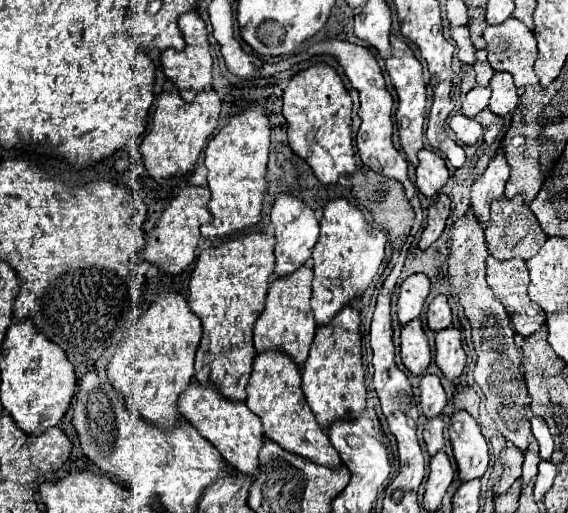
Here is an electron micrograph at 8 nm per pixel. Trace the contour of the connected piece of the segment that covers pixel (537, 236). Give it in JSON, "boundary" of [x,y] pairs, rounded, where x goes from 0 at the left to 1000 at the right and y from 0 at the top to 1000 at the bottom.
{"boundary":[[[903,384],[903,388],[875,388],[864,396],[864,427],[854,442],[854,470],[857,485],[871,505],[931,505],[935,497],[945,497],[952,478],[963,470],[963,458],[956,458],[956,446],[949,435],[942,435],[942,419],[921,392],[921,384]]]}

